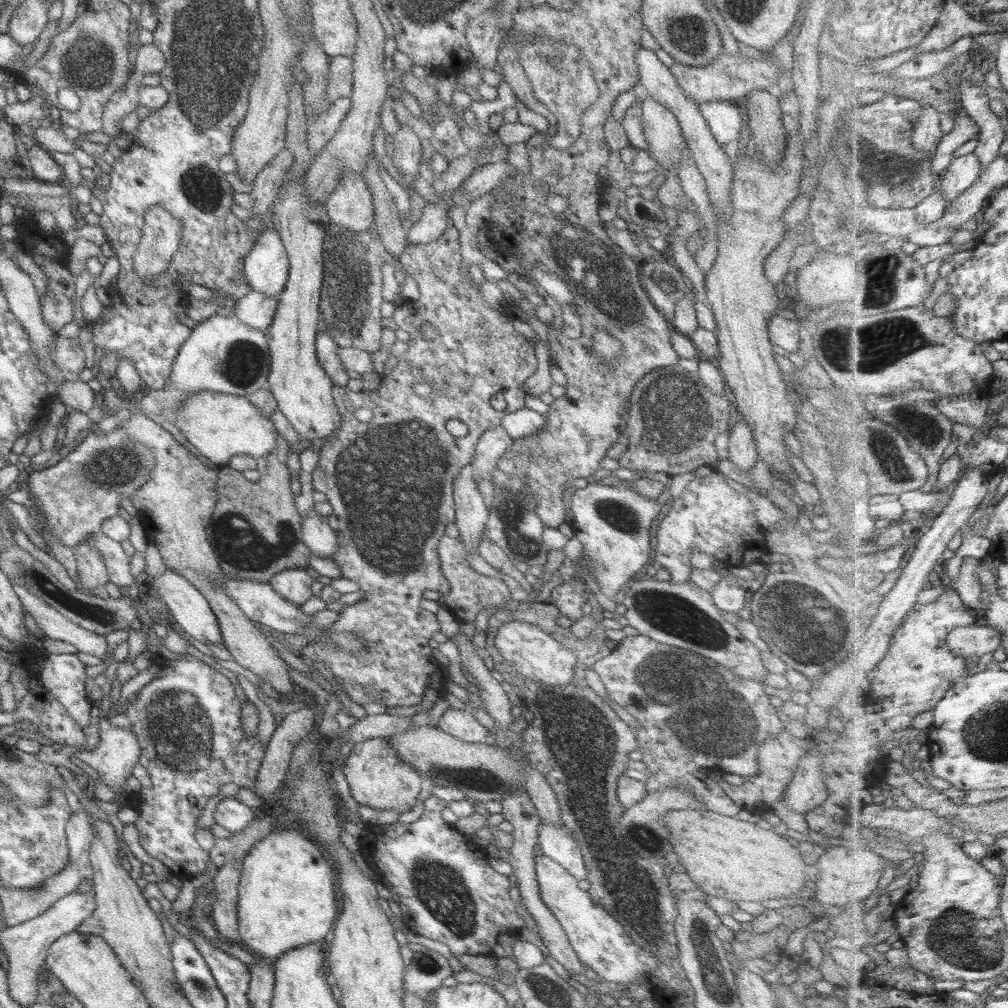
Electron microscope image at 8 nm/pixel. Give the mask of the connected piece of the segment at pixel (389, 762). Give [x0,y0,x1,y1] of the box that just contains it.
[342,737,425,812]

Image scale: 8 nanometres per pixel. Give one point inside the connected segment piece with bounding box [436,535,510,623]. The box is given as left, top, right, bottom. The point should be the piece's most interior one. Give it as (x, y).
(468, 592)

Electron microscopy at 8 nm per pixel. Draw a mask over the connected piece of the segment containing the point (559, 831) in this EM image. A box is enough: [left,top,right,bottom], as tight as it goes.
[537,824,586,881]

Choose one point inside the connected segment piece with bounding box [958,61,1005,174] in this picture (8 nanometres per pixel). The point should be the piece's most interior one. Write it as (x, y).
(974, 99)

